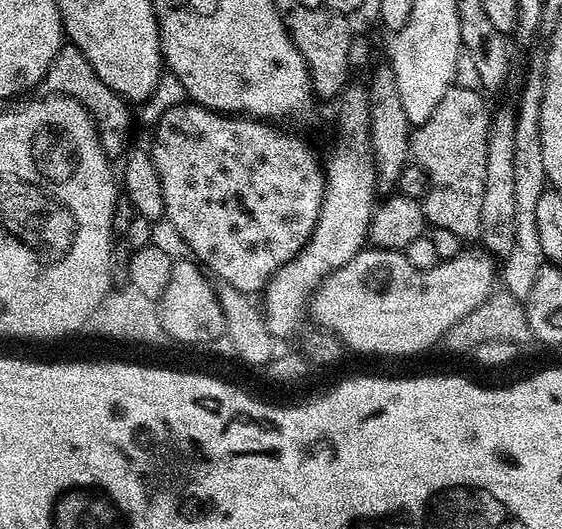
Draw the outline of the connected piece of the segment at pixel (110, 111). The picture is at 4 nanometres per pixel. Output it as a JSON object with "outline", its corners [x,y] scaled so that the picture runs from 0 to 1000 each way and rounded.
{"outline":[[[123,78],[114,79],[105,91],[105,98],[94,108],[87,130],[77,140],[73,159],[78,174],[91,180],[116,180],[121,187],[135,187],[149,206],[162,216],[162,225],[169,231],[169,244],[176,251],[176,272],[190,299],[199,304],[212,304],[228,291],[230,276],[226,268],[233,263],[233,221],[237,229],[237,210],[231,210],[228,189],[217,187],[173,138],[165,138],[165,123],[151,115],[144,93],[137,93]]]}

